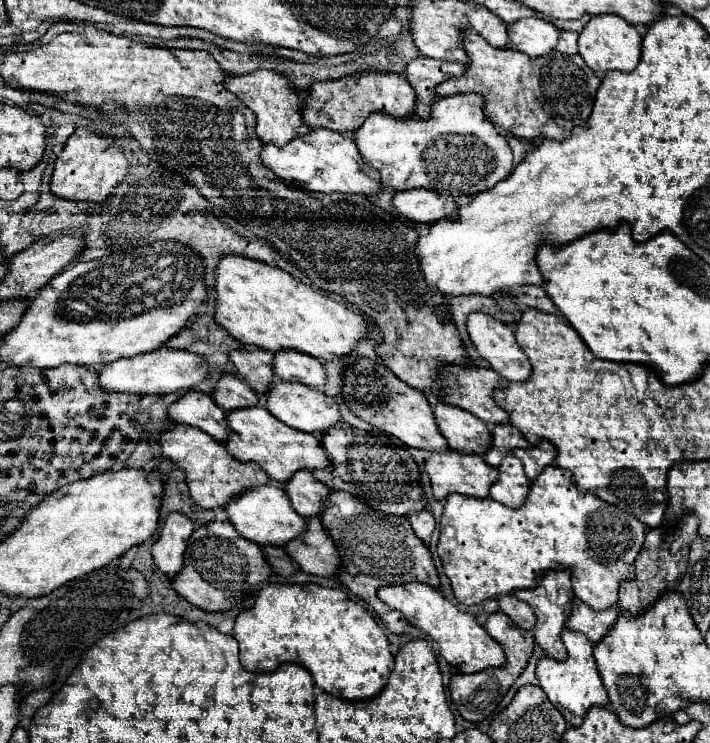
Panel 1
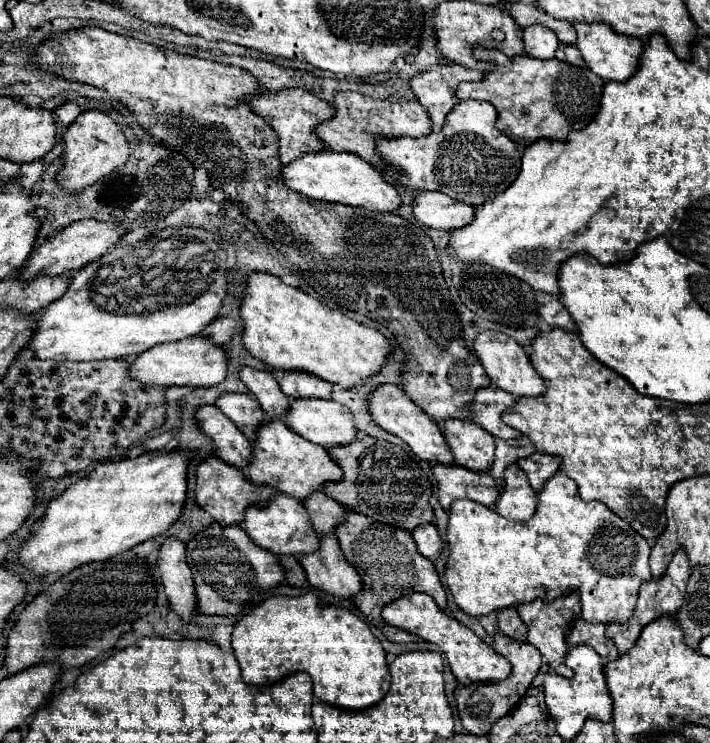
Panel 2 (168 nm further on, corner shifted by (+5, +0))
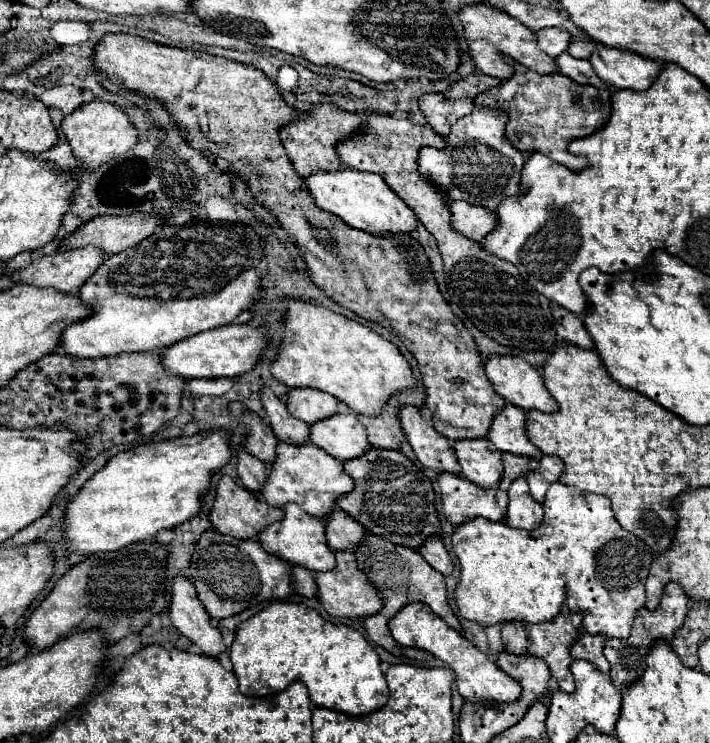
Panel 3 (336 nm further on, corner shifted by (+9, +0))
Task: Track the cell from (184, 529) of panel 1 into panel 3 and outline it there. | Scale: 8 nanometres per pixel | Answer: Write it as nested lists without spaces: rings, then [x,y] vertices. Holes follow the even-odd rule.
[[[177,577],[173,581],[169,617],[171,623],[179,629],[179,633],[185,635],[191,643],[195,643],[205,655],[217,659],[221,653],[225,653],[221,631],[211,625],[211,617],[197,599],[193,583],[185,577]]]

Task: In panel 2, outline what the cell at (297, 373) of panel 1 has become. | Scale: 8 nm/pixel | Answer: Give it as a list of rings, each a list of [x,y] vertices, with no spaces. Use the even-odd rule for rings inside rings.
[[[283,371],[279,375],[279,385],[289,399],[299,397],[329,399],[331,395],[331,383],[325,383],[323,379],[313,379],[313,375],[305,375],[305,371]]]

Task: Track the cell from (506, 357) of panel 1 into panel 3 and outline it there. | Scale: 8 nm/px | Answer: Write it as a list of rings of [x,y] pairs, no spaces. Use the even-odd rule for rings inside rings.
[[[489,357],[485,373],[493,389],[511,405],[525,411],[537,409],[543,413],[557,411],[557,401],[547,391],[539,369],[531,367],[521,357]]]

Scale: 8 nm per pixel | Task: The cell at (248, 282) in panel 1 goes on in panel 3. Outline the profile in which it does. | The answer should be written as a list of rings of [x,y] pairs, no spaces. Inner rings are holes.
[[[287,299],[285,339],[271,373],[287,387],[311,387],[333,395],[361,415],[377,417],[381,407],[399,391],[415,389],[415,377],[407,359],[373,329],[309,301]]]

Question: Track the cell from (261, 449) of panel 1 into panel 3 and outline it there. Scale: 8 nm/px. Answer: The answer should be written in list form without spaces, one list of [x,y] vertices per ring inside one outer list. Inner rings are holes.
[[[279,443],[277,445],[277,459],[269,467],[269,479],[261,491],[261,497],[273,505],[273,507],[283,507],[285,503],[297,503],[303,507],[309,515],[327,519],[335,511],[335,501],[341,495],[347,495],[353,491],[353,479],[345,473],[343,463],[333,459],[331,455],[325,455],[319,447],[313,445],[287,445]]]

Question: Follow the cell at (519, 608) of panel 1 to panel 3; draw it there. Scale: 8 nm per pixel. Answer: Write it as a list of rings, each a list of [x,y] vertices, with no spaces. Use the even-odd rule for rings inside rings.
[[[521,621],[505,623],[503,631],[501,631],[501,639],[503,639],[507,653],[513,653],[513,655],[525,655],[527,653],[527,645],[529,645],[527,643],[527,631],[525,631],[525,625]]]

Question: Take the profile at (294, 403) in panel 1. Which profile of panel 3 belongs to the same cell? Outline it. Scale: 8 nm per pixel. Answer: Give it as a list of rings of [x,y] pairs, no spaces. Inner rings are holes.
[[[339,413],[311,425],[311,439],[315,447],[327,451],[339,461],[349,461],[365,455],[371,449],[367,431],[353,413]]]

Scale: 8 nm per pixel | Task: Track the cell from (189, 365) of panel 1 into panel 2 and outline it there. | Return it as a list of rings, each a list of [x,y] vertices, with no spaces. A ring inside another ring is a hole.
[[[181,339],[181,343],[165,343],[145,351],[145,355],[129,361],[129,375],[143,385],[161,385],[161,387],[211,387],[219,385],[227,375],[227,357],[225,351],[207,339]]]

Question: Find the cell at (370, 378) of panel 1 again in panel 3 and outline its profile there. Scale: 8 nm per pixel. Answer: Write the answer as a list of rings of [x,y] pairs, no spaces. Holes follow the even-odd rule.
[[[411,405],[401,407],[401,425],[417,459],[427,469],[433,469],[439,473],[449,471],[455,475],[461,473],[461,465],[455,457],[451,441],[439,435],[431,425],[427,425],[425,419],[419,415],[417,407],[411,407]]]

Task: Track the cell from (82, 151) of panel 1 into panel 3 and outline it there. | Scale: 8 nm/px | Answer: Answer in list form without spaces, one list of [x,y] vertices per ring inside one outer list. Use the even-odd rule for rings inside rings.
[[[109,101],[83,103],[63,119],[61,131],[67,143],[71,145],[75,157],[83,161],[85,169],[95,169],[101,163],[113,159],[115,155],[127,153],[137,143],[137,131],[135,131],[135,125],[129,121],[127,113],[119,105]]]

